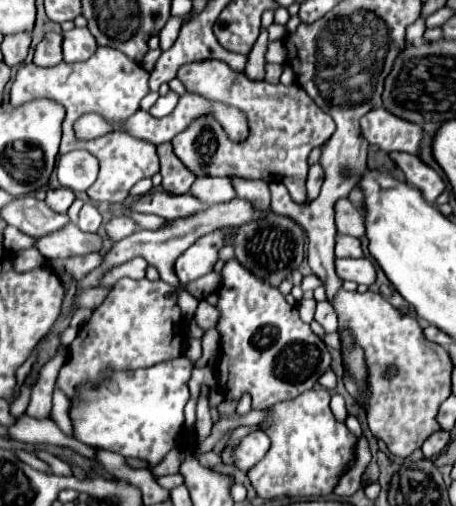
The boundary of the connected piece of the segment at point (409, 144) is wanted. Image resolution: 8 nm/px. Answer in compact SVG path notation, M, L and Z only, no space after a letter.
M375 108L371 110L371 114L365 114L361 118L361 130L369 144L377 144L385 152L421 152L423 128L409 120L397 118L387 108Z

